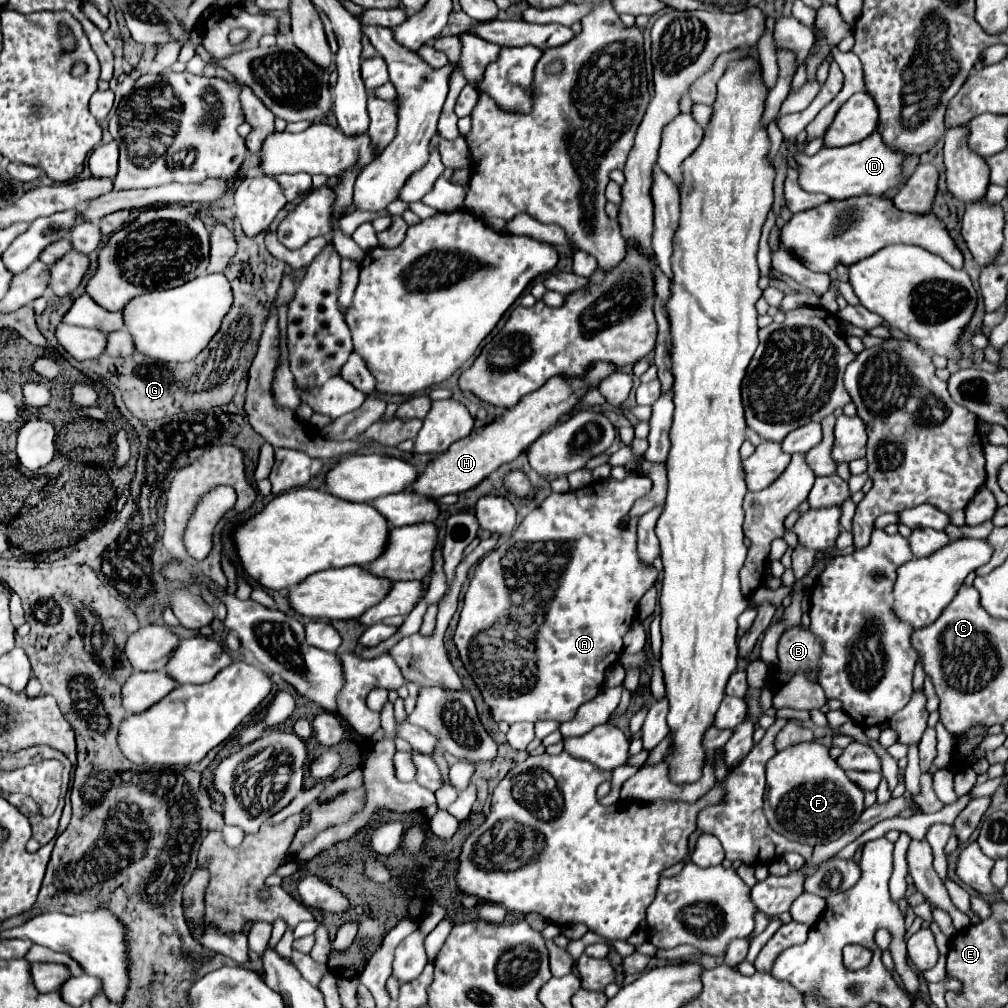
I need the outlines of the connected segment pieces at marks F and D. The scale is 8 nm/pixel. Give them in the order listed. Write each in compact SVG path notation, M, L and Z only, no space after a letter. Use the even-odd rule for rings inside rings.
M800 742L774 754L766 764L766 820L772 830L802 844L838 840L864 810L864 792L848 780L846 772L830 758L824 744Z
M872 132L866 140L844 148L822 148L814 156L802 152L794 154L798 184L806 192L822 192L832 200L848 200L854 196L880 196L900 182L900 164L904 160L902 152L892 152L884 146L878 132Z

